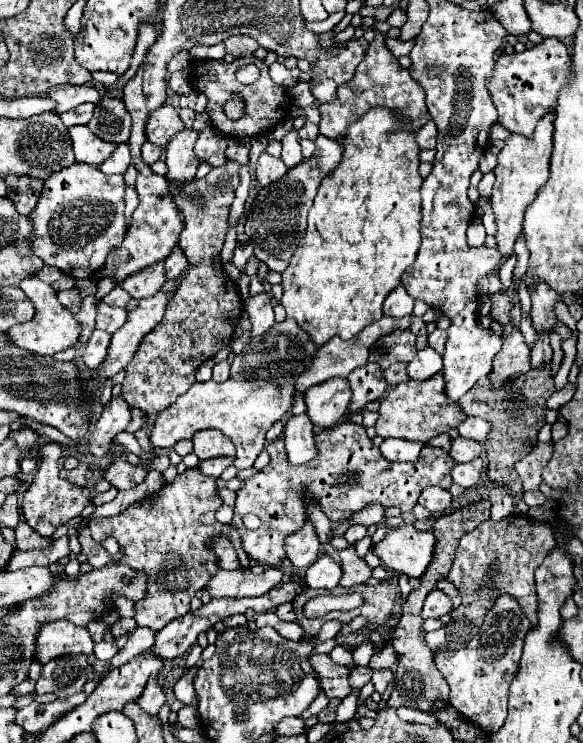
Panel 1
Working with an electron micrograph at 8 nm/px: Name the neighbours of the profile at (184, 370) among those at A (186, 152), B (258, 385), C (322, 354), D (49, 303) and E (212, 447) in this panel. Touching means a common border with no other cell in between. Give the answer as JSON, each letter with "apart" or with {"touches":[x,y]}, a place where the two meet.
{"A":{"touches":[181,183]},"B":{"touches":[159,411]},"C":"apart","D":"apart","E":"apart"}

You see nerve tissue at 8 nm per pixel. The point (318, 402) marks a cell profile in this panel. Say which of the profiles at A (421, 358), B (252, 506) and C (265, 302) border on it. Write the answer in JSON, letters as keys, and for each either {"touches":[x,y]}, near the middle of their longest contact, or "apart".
{"A":"apart","B":{"touches":[332,426]},"C":"apart"}

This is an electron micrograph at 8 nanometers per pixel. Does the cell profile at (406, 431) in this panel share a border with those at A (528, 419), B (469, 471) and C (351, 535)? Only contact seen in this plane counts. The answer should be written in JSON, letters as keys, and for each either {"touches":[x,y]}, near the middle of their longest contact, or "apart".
{"A":{"touches":[461,408]},"B":"apart","C":"apart"}

